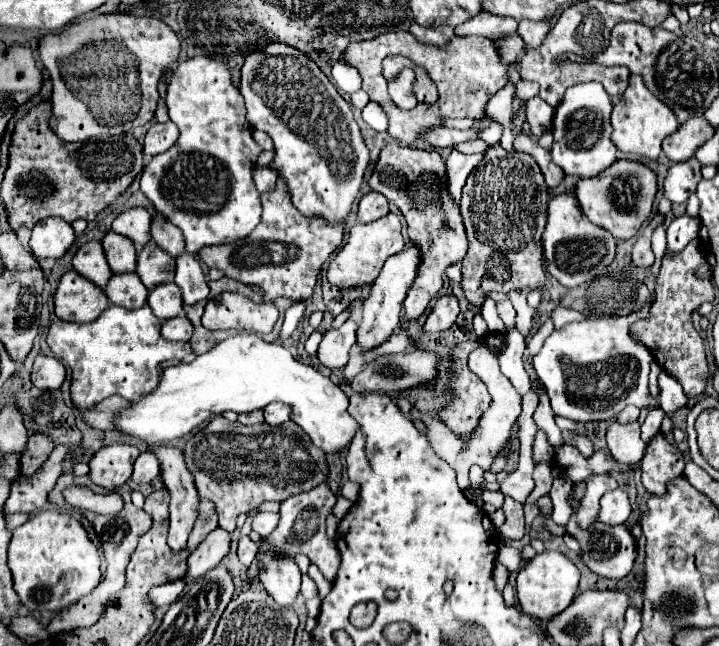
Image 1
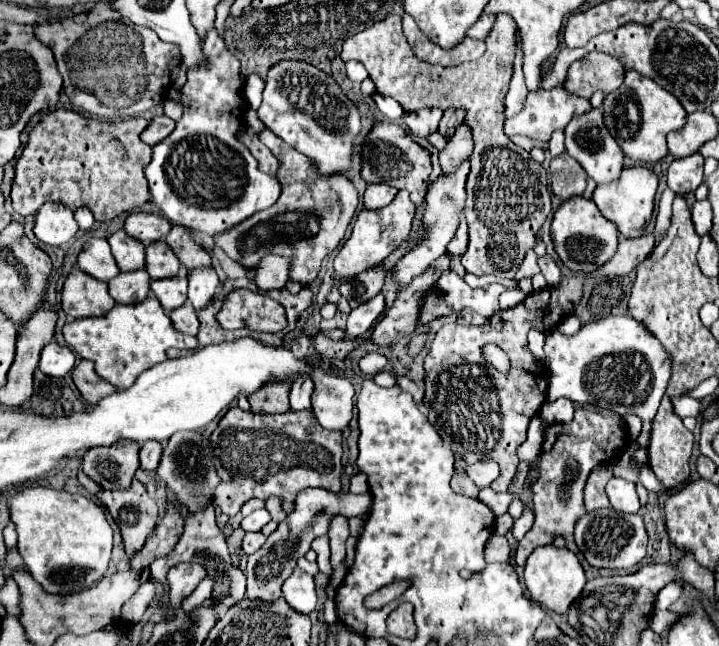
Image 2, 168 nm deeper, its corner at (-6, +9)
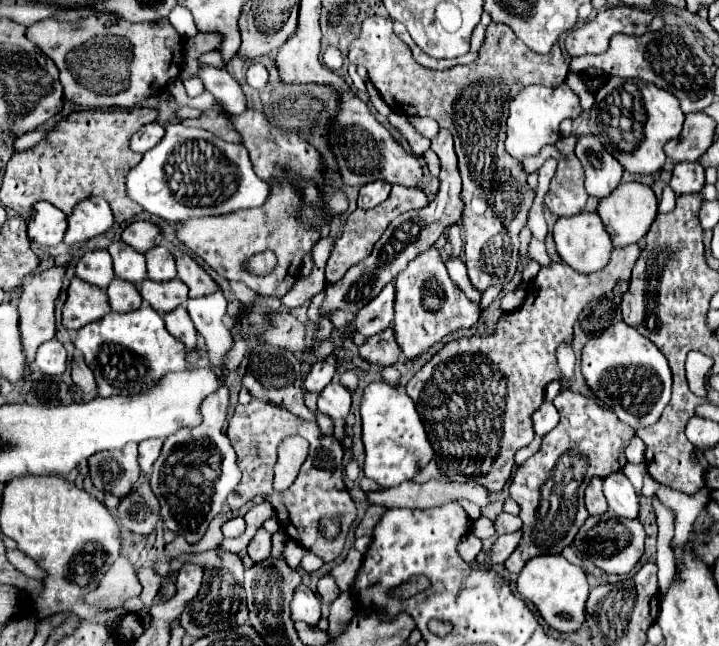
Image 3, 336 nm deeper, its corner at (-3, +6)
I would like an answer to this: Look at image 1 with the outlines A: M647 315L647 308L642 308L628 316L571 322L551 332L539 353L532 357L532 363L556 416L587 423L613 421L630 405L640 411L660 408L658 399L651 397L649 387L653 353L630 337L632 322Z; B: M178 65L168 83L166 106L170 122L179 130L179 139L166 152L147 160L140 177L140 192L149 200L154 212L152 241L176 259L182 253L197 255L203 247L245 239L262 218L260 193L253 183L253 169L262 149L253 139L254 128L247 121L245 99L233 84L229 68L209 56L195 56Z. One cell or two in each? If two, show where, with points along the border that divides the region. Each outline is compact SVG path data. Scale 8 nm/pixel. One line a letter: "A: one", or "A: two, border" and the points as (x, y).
A: one
B: two, border (154, 212), (159, 213), (180, 230), (186, 252)

